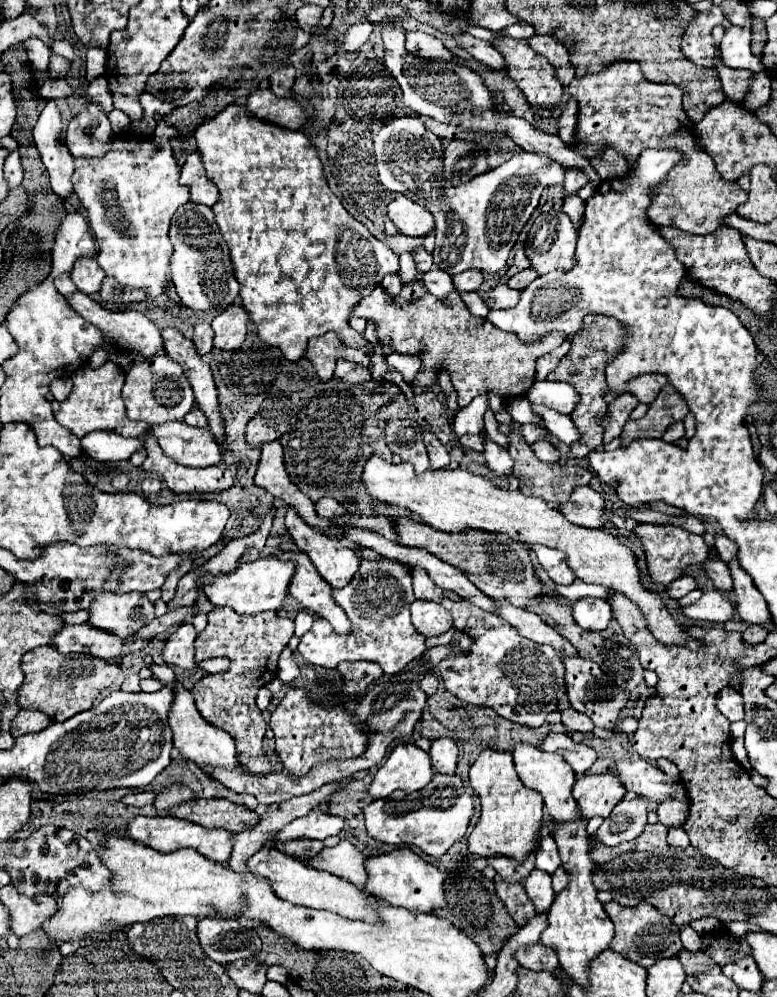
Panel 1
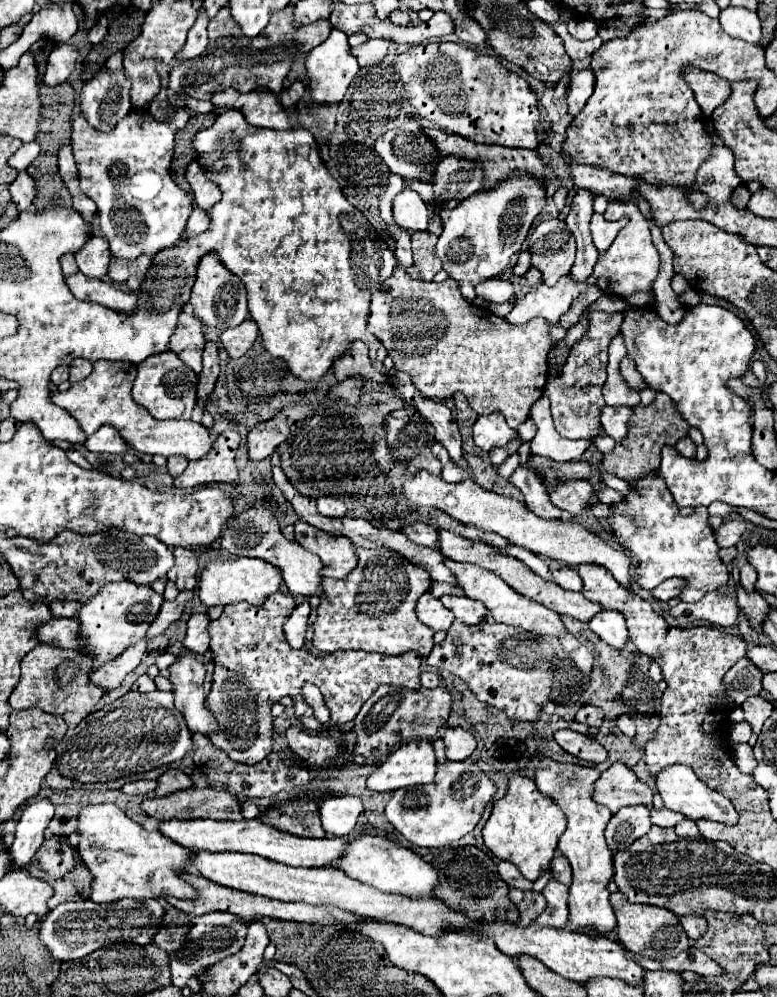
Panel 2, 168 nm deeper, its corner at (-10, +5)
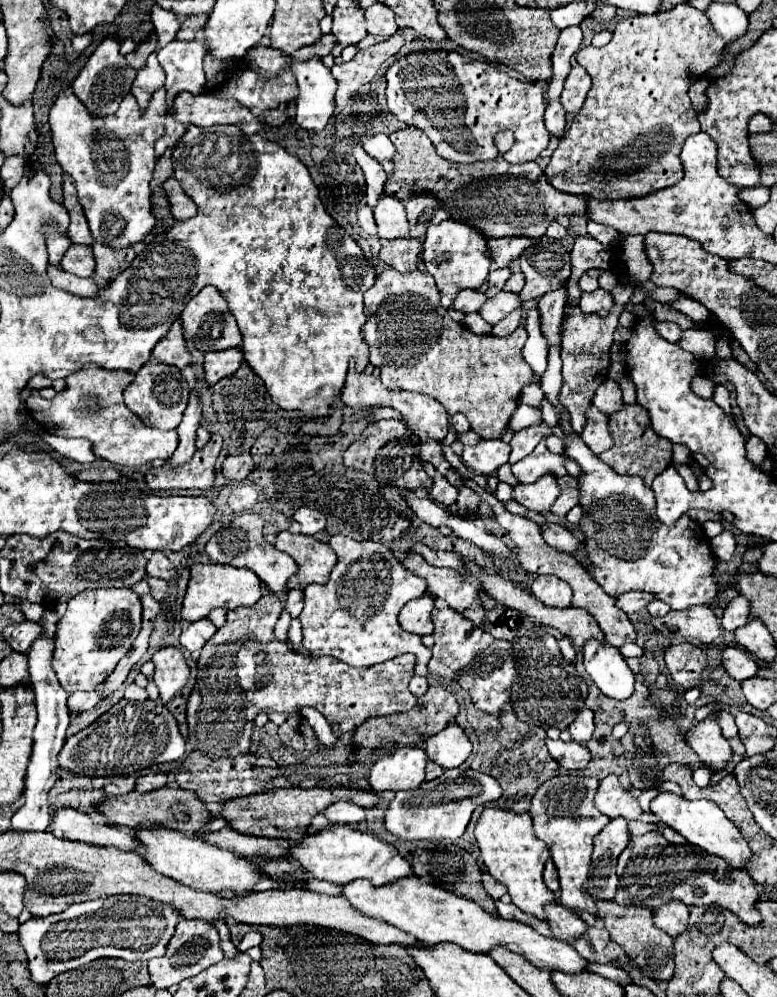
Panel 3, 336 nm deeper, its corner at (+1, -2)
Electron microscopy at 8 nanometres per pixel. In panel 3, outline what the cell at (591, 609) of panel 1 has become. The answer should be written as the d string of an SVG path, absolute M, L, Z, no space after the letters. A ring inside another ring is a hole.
M598 639L584 643L584 667L598 689L614 699L626 699L634 691L634 673L618 647Z

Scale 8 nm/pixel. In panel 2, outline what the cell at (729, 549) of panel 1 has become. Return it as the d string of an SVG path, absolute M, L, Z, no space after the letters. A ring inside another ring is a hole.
M747 562L741 566L741 588L745 588L745 592L755 592L755 582L757 582L757 572L755 568Z

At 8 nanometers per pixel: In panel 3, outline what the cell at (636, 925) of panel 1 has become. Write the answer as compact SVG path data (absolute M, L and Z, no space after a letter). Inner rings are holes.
M598 901L598 917L610 933L610 939L626 949L634 967L654 981L666 981L674 973L674 939L654 925L648 907L622 907L616 901Z

